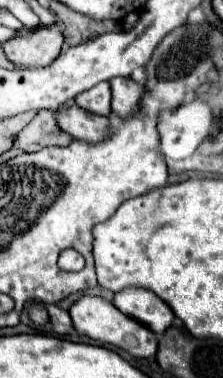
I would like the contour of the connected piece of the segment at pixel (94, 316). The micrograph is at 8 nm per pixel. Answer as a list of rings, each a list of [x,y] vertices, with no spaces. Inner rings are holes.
[[[82,296],[78,298],[72,306],[70,306],[70,318],[72,318],[72,324],[74,328],[92,338],[92,340],[98,340],[98,342],[104,342],[104,344],[114,344],[126,352],[130,352],[132,356],[136,358],[150,358],[156,354],[158,350],[158,340],[156,340],[156,334],[144,326],[142,322],[130,318],[130,316],[124,316],[110,300],[102,298],[102,296]]]

